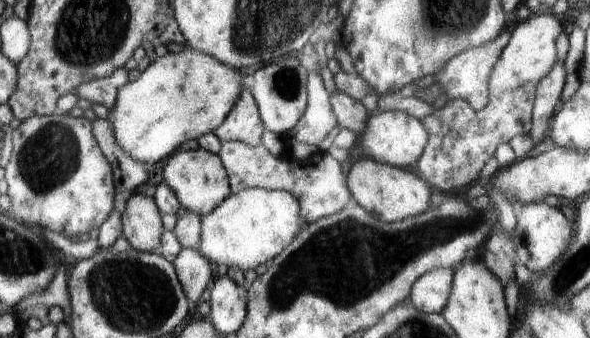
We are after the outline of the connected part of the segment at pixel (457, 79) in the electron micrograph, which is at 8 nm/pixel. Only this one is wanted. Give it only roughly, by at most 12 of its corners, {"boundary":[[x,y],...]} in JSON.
{"boundary":[[510,34],[452,57],[437,84],[476,111]]}

